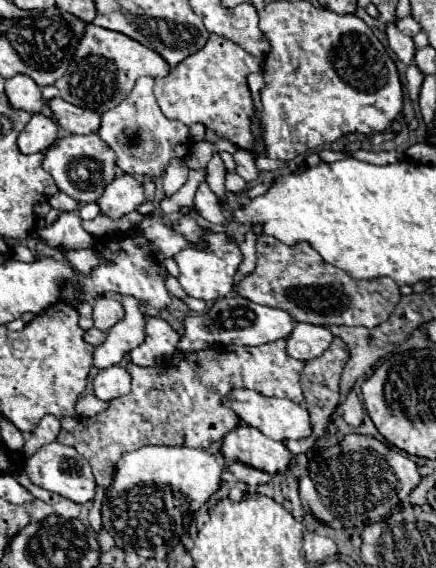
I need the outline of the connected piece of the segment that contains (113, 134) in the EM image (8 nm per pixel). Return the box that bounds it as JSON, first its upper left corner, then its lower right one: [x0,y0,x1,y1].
[97,77,191,177]

